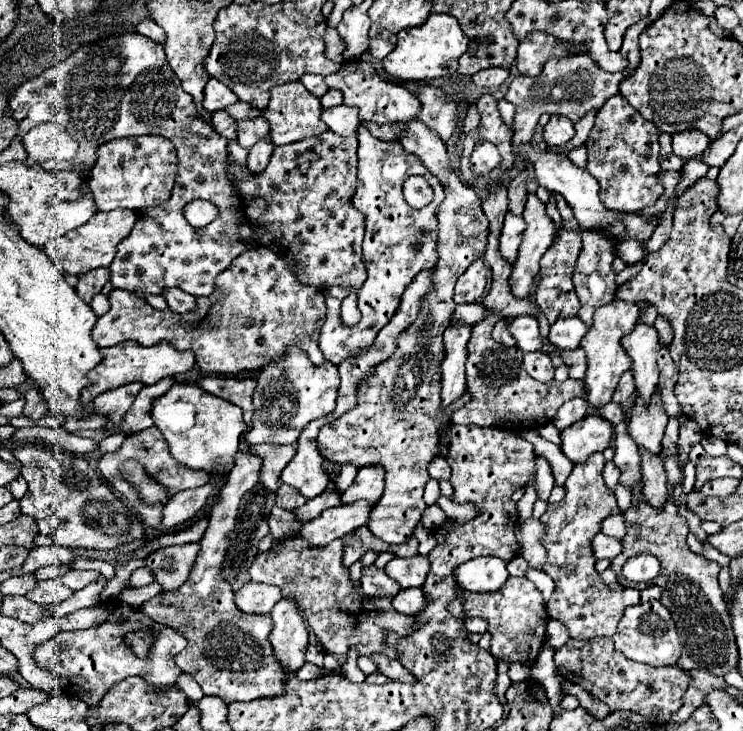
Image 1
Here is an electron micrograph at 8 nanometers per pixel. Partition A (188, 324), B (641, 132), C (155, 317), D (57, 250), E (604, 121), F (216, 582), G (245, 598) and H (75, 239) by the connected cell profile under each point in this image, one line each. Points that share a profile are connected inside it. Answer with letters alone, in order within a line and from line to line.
A C
B E
D H
F
G

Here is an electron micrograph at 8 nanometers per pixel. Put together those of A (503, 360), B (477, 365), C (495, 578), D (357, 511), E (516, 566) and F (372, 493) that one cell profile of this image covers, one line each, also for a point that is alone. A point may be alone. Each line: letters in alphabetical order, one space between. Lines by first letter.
A B
C
D
E
F

